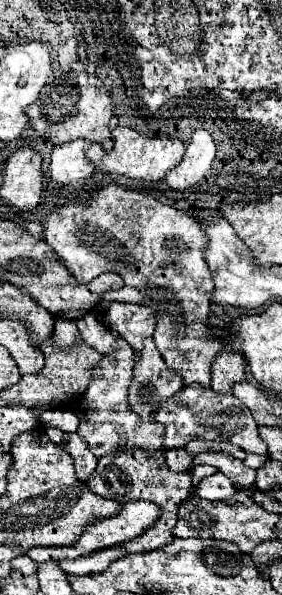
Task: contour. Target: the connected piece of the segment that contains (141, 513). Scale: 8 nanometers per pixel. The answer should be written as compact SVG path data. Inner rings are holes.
M131 501L131 503L123 505L119 515L109 517L109 519L99 521L99 523L93 523L93 525L87 525L87 529L83 531L83 535L79 537L79 541L73 547L35 547L35 549L29 549L27 555L37 563L77 559L85 553L95 553L95 551L101 551L101 549L107 549L107 547L113 547L113 545L123 545L123 543L139 537L141 533L145 533L145 529L153 527L159 517L161 517L161 507L159 505L149 503L149 501Z

